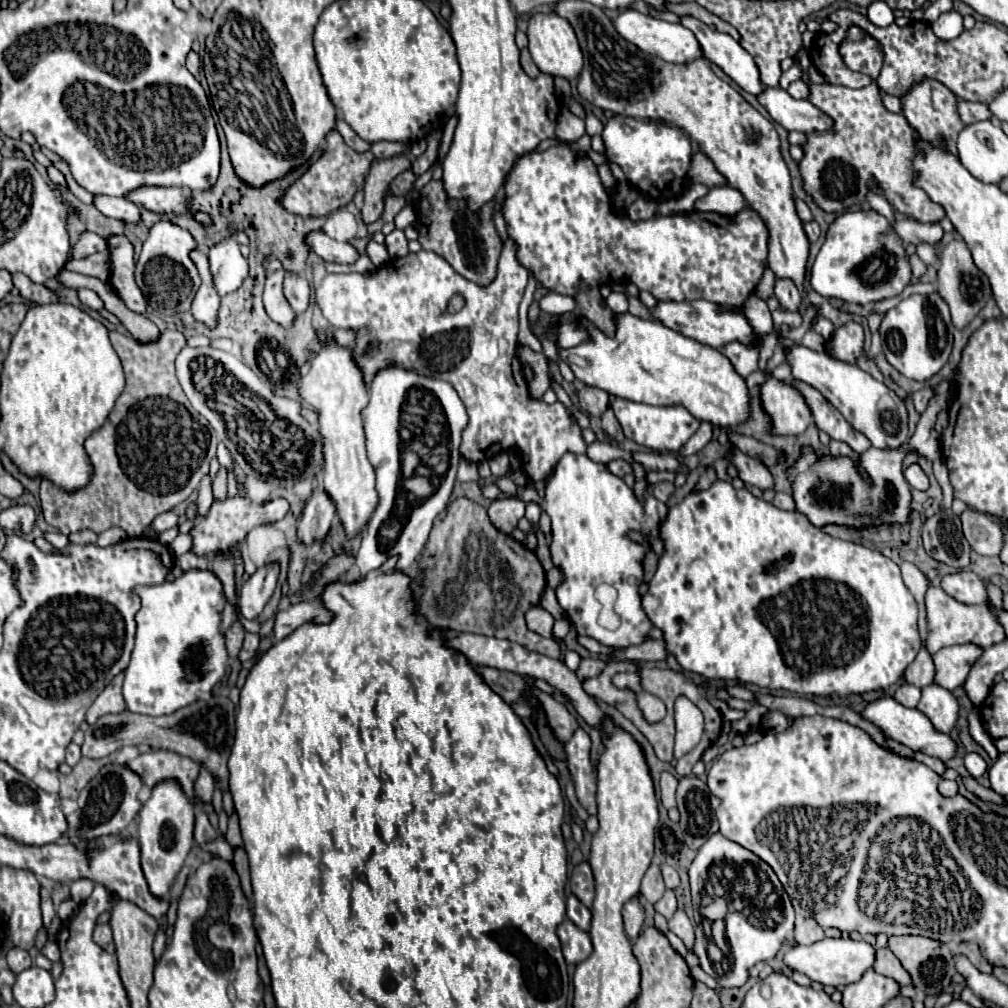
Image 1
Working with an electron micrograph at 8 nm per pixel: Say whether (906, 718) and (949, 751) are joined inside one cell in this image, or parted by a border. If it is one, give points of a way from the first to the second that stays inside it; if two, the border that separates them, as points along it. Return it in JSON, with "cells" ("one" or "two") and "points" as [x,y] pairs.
{"cells":"one","points":[[929,737]]}

